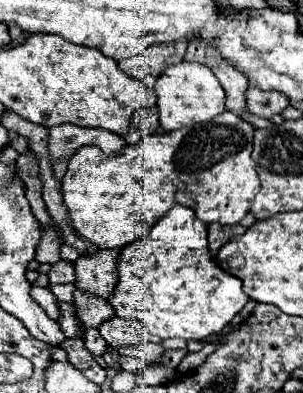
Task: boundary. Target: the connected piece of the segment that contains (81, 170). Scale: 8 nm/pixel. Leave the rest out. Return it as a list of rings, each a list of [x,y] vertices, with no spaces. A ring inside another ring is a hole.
[[[223,112],[207,124],[195,124],[167,134],[151,134],[111,156],[103,154],[95,146],[79,148],[71,156],[69,168],[61,180],[61,196],[71,220],[71,228],[77,232],[77,236],[95,244],[97,248],[123,248],[133,240],[145,238],[175,204],[193,208],[197,218],[205,224],[239,224],[259,192],[259,176],[255,174],[251,144],[253,126],[233,112]]]

